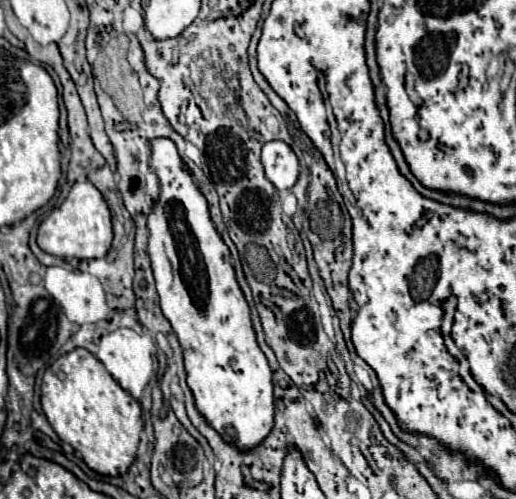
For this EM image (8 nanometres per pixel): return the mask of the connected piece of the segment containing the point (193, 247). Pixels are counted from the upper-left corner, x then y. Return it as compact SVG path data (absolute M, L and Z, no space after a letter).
M169 138L149 140L149 150L151 150L151 166L159 178L161 192L147 216L147 230L149 230L147 252L151 258L153 276L161 298L161 310L165 318L171 322L179 338L179 344L183 348L187 384L195 396L199 412L223 436L223 440L235 444L241 450L249 450L261 444L273 426L271 368L257 344L255 330L251 324L249 304L237 284L229 248L209 216L209 206L203 192L193 182L193 176L187 170L185 162L181 160L173 140Z

